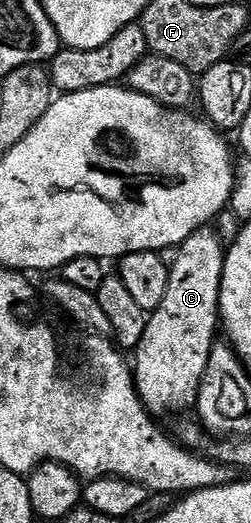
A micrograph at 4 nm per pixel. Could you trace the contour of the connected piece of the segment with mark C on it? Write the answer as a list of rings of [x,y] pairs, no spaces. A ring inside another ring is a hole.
[[[211,228],[195,230],[177,247],[177,260],[170,266],[169,289],[165,291],[165,300],[161,300],[161,308],[150,311],[145,332],[141,336],[141,344],[137,344],[133,352],[135,390],[143,401],[143,407],[152,416],[183,414],[199,401],[201,376],[205,376],[205,364],[209,364],[209,352],[215,347],[217,335],[221,330],[219,297],[226,259],[225,244]]]

